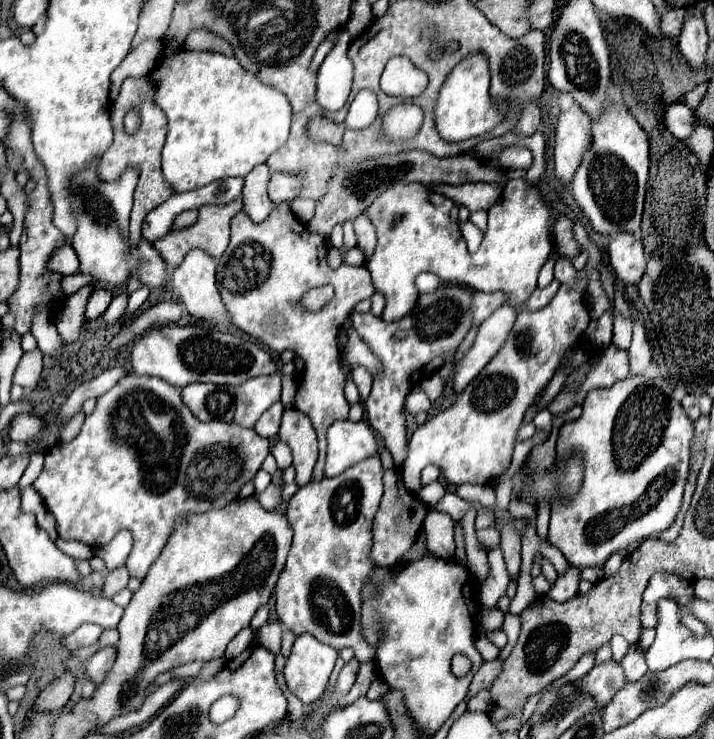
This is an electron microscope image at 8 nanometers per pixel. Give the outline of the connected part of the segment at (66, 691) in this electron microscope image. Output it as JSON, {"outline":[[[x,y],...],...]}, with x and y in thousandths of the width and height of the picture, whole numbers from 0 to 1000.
{"outline":[[[90,911],[84,916],[78,916],[56,940],[53,946],[48,949],[48,962],[84,962],[98,940],[101,940],[101,932],[104,932],[104,916],[98,911]]]}

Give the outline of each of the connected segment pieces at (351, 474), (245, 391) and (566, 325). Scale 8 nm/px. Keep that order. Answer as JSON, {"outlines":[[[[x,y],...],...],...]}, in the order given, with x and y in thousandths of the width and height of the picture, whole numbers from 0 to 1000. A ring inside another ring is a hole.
{"outlines":[[[[524,616],[504,624],[493,635],[485,635],[473,645],[434,651],[431,656],[417,662],[415,678],[401,686],[401,702],[412,719],[412,732],[403,748],[401,767],[392,775],[384,797],[387,829],[401,851],[406,851],[412,859],[434,857],[445,867],[465,873],[473,881],[482,876],[493,876],[501,894],[521,894],[527,881],[510,867],[504,854],[504,797],[524,770],[515,748],[521,740],[521,702],[535,673],[535,637],[535,627],[529,616]]],[[[392,502],[381,507],[353,510],[353,516],[339,518],[331,532],[328,572],[333,572],[336,578],[356,578],[364,562],[387,543],[392,543],[392,526],[395,526]]],[[[818,365],[808,369],[810,388],[784,386],[768,415],[751,424],[728,421],[709,467],[653,524],[653,529],[647,529],[650,535],[644,532],[627,553],[599,564],[599,570],[580,583],[574,591],[574,613],[563,632],[566,656],[574,664],[583,667],[588,662],[588,637],[597,629],[616,632],[630,656],[675,656],[714,632],[723,586],[731,575],[734,559],[748,545],[751,535],[768,521],[796,470],[810,461],[810,451],[824,442],[824,418],[818,413],[821,371]]]]}

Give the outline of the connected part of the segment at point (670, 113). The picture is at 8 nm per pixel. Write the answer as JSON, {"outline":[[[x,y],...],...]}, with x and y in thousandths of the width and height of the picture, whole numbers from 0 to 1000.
{"outline":[[[941,139],[930,150],[930,172],[947,185],[947,188],[961,188],[969,177],[969,169],[975,166],[972,150],[964,147],[955,139]]]}

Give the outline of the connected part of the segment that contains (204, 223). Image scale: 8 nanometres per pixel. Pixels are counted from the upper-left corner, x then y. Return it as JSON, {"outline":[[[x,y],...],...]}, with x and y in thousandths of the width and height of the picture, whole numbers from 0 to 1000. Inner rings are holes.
{"outline":[[[333,267],[331,272],[319,275],[319,277],[283,277],[280,280],[280,291],[277,299],[266,307],[258,310],[244,310],[235,318],[230,318],[227,323],[216,326],[216,337],[230,348],[230,356],[235,359],[235,364],[246,364],[246,359],[252,359],[252,353],[261,348],[263,340],[269,337],[283,337],[289,340],[294,348],[308,350],[308,345],[317,340],[319,326],[322,326],[322,299],[331,288],[339,286],[339,267]]]}

